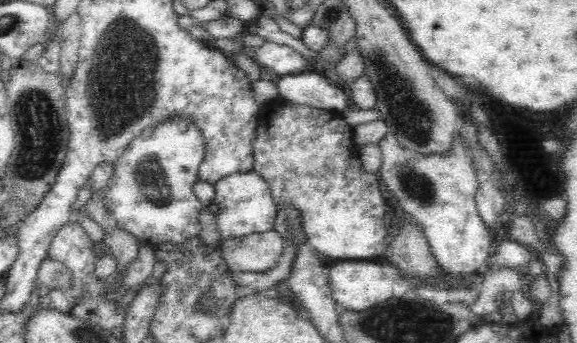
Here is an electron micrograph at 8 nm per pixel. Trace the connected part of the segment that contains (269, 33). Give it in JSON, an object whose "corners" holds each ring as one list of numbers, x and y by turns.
{"corners":[[261,17,246,29,246,33,252,36,261,37,265,42,292,46,296,52,300,52,302,56,306,56,306,58,310,60,313,57,321,59,321,54,319,52,308,49,300,38,294,38,293,36,282,32,278,25,269,17]]}

